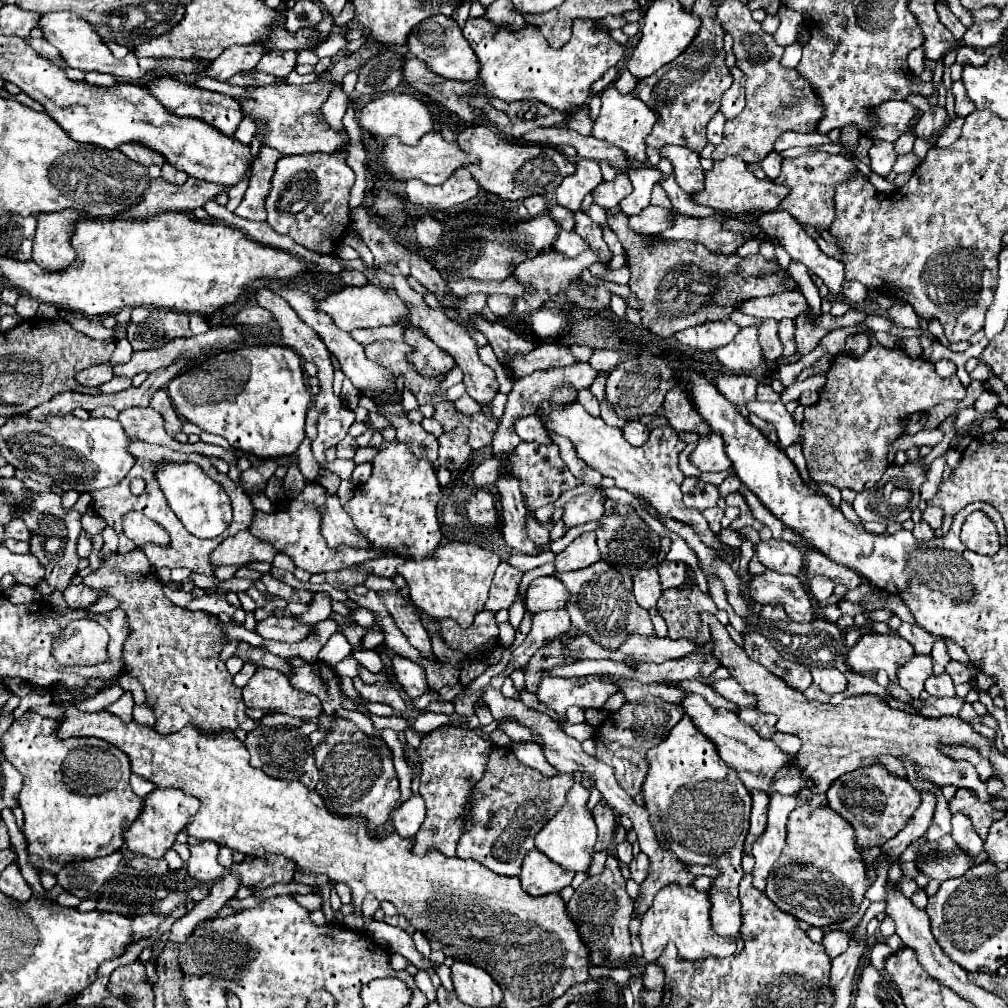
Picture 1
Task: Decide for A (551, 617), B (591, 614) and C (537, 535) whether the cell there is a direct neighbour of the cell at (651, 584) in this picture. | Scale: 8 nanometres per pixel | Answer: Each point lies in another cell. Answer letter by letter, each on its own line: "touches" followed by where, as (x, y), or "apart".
A: apart
B: touches (635, 598)
C: apart

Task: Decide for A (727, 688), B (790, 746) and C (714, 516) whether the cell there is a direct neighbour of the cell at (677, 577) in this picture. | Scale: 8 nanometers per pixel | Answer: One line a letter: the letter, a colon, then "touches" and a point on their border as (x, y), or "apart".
A: apart
B: apart
C: apart

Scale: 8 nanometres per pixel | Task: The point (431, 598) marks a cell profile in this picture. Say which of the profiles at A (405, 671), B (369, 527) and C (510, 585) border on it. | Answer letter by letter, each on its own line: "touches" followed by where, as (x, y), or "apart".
A: apart
B: touches (426, 557)
C: touches (491, 584)

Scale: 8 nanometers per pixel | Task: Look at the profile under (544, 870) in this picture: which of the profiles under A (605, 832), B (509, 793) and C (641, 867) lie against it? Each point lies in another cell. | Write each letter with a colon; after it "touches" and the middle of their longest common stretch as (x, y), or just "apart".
A: apart
B: touches (522, 861)
C: apart

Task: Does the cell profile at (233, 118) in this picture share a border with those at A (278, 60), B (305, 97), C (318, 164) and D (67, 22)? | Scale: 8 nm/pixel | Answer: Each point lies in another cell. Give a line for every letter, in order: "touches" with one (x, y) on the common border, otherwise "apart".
A: apart
B: touches (240, 107)
C: apart
D: touches (167, 75)

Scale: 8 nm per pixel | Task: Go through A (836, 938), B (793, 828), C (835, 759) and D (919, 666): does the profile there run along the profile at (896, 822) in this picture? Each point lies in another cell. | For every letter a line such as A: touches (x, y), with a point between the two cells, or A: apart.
A: apart
B: touches (848, 822)
C: touches (849, 772)
D: apart

